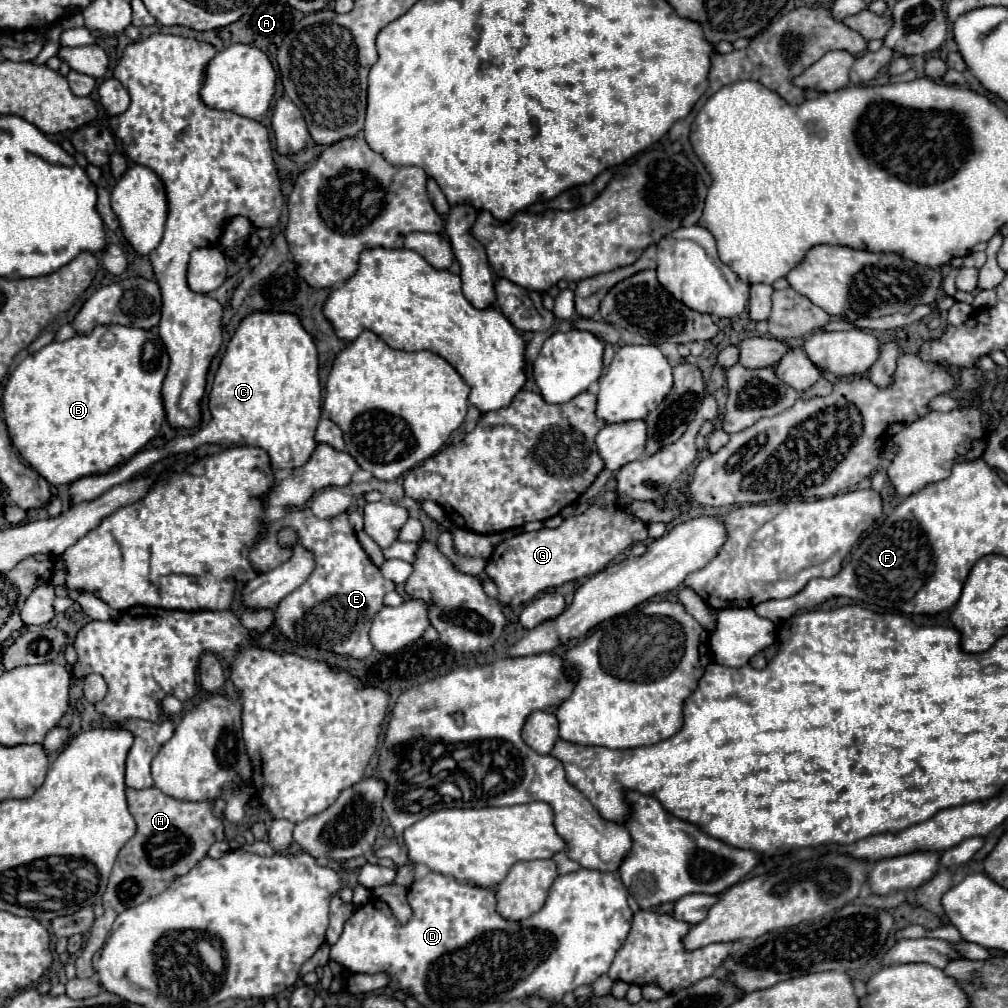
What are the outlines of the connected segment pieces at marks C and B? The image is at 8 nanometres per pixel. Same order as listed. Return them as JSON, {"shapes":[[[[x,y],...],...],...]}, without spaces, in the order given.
{"shapes":[[[[252,312],[236,328],[210,390],[212,422],[190,438],[192,450],[200,444],[250,444],[270,454],[272,468],[298,468],[316,448],[314,432],[322,412],[322,388],[318,378],[318,350],[300,318],[290,312]]],[[[120,324],[96,326],[86,336],[52,342],[28,354],[10,374],[4,388],[4,420],[22,458],[52,486],[72,484],[78,478],[106,474],[142,450],[164,422],[160,388],[168,370],[168,352],[158,334]]]]}

